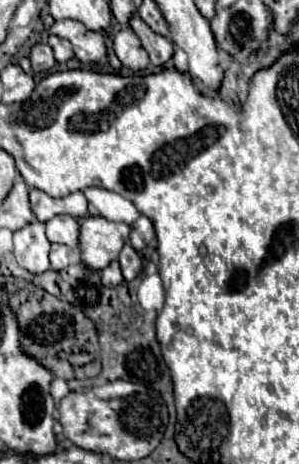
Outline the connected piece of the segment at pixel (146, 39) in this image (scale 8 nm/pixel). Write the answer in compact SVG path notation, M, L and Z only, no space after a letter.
M139 16L131 18L129 24L131 24L133 32L139 36L139 40L141 40L143 48L147 50L153 66L161 68L161 66L165 66L173 58L173 42L169 38L157 36Z

